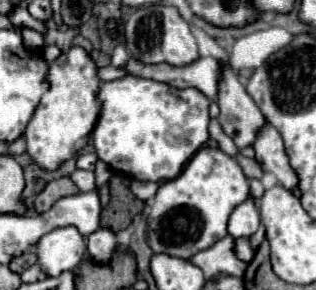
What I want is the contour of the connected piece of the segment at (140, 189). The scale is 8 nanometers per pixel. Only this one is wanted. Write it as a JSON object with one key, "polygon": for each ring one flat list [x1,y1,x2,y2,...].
{"polygon":[[133,180,129,188,131,188,131,192,133,192,139,200,145,202,145,200,149,200,149,198,155,196,159,184,155,184,155,182,139,182,139,180]]}

